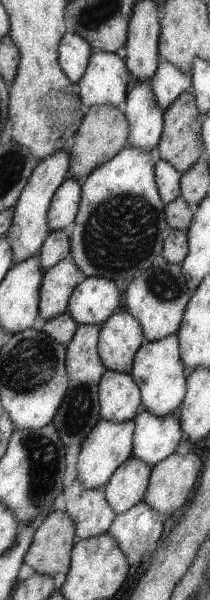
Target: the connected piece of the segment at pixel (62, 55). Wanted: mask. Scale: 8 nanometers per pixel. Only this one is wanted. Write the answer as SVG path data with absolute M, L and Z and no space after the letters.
M65 33L59 45L59 64L72 83L80 81L91 57L91 44L76 33Z

